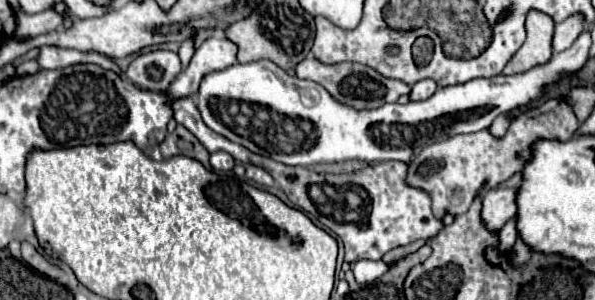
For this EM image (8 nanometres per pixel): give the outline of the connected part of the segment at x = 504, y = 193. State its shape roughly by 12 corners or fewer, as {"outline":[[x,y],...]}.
{"outline":[[522,173],[486,191],[482,221],[490,231],[518,211]]}

